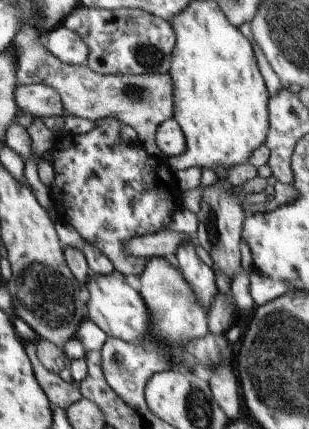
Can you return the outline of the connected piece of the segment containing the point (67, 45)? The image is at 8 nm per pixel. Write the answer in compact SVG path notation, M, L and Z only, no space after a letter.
M60 24L42 37L44 48L56 59L66 64L84 63L88 56L86 43L77 32L68 30Z

